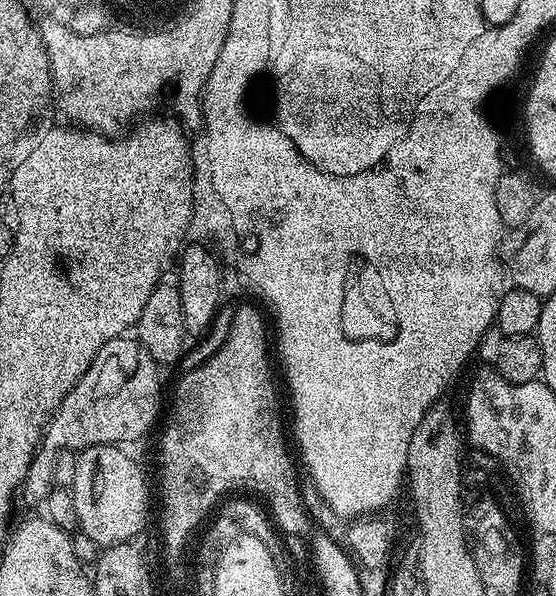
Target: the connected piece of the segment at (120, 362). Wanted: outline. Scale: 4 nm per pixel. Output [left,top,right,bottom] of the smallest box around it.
[42,335,160,451]

